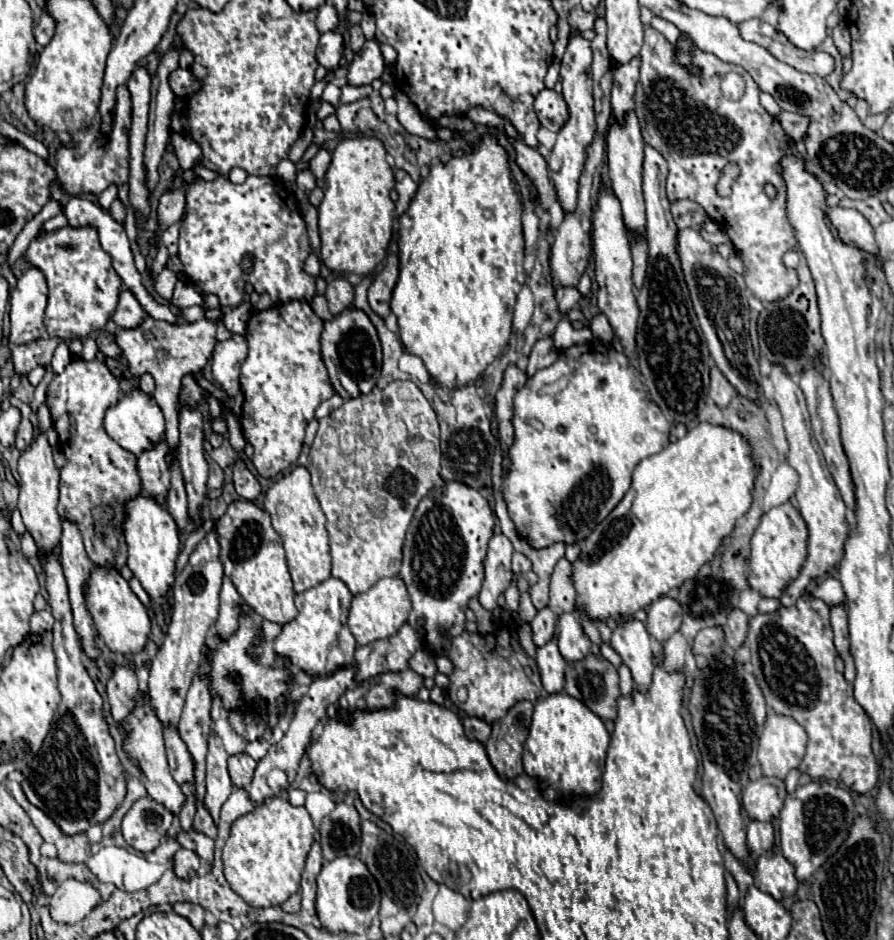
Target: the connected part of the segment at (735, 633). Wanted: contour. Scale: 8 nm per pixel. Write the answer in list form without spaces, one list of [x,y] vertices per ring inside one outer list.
[[[735,608],[729,612],[727,616],[727,622],[723,626],[725,630],[725,640],[731,648],[739,648],[743,642],[745,642],[745,636],[747,636],[747,628],[749,628],[749,618],[743,610]]]

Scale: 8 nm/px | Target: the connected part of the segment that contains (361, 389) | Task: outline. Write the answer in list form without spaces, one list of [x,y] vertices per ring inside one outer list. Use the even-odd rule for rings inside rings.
[[[347,308],[333,320],[325,322],[321,334],[321,356],[335,392],[345,400],[369,394],[381,376],[381,344],[375,326],[363,310]]]

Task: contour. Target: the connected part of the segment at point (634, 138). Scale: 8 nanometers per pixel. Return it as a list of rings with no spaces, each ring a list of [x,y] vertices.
[[[635,112],[627,116],[627,128],[615,128],[615,122],[607,132],[607,158],[609,158],[609,176],[613,182],[613,192],[623,208],[623,220],[629,236],[645,236],[645,202],[641,192],[641,164],[643,164],[643,136]]]

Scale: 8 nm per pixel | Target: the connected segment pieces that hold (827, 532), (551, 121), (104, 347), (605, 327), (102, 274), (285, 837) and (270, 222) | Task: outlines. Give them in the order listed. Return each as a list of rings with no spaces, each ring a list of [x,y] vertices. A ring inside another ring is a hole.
[[[771,364],[769,380],[775,386],[775,402],[779,406],[781,416],[783,416],[783,428],[785,428],[787,442],[789,442],[789,466],[799,474],[797,492],[795,492],[795,496],[799,500],[799,512],[801,512],[801,516],[807,524],[807,530],[809,530],[807,562],[805,562],[799,578],[787,586],[785,596],[779,600],[781,606],[793,606],[797,602],[797,598],[805,592],[805,586],[813,578],[823,576],[835,564],[839,564],[839,560],[843,558],[843,540],[847,540],[847,532],[849,532],[847,506],[845,506],[845,502],[835,486],[835,480],[827,468],[823,452],[821,452],[821,448],[811,432],[809,412],[807,412],[807,404],[803,400],[803,392],[801,392],[799,384],[795,380],[791,380],[791,376],[779,364]]]
[[[541,90],[535,96],[535,114],[541,122],[541,126],[545,126],[551,132],[559,132],[559,128],[563,126],[563,120],[567,120],[567,104],[563,100],[561,94],[557,94],[555,90]]]
[[[101,332],[101,336],[97,338],[97,344],[99,344],[99,350],[109,358],[121,358],[121,354],[123,354],[123,352],[119,352],[119,346],[115,344],[113,334],[109,334],[109,332]]]
[[[597,314],[591,320],[591,332],[593,332],[593,338],[599,340],[599,342],[603,342],[603,344],[609,344],[615,338],[613,328],[609,326],[609,320],[603,314]]]
[[[67,226],[61,230],[37,234],[37,238],[33,238],[25,250],[25,260],[43,272],[49,286],[49,300],[45,308],[45,326],[49,336],[63,336],[63,340],[85,338],[89,332],[103,328],[105,322],[111,318],[111,312],[115,312],[121,284],[119,284],[119,276],[115,276],[115,270],[111,266],[111,256],[103,252],[99,244],[99,236],[95,228]]]
[[[271,798],[259,804],[253,812],[239,816],[231,826],[231,836],[223,846],[223,872],[229,886],[253,908],[269,908],[283,904],[299,890],[307,852],[313,844],[315,826],[305,806],[291,806],[285,798]]]
[[[219,176],[211,182],[195,178],[185,190],[185,220],[179,228],[179,260],[183,264],[185,276],[201,286],[203,294],[215,294],[222,306],[234,307],[243,302],[243,284],[251,282],[259,294],[269,294],[273,302],[301,300],[311,302],[315,296],[315,278],[303,272],[303,262],[311,254],[307,226],[295,194],[291,188],[283,186],[269,176],[247,176],[243,184],[233,184],[227,176]],[[253,254],[253,270],[245,274],[241,270],[241,258]]]

